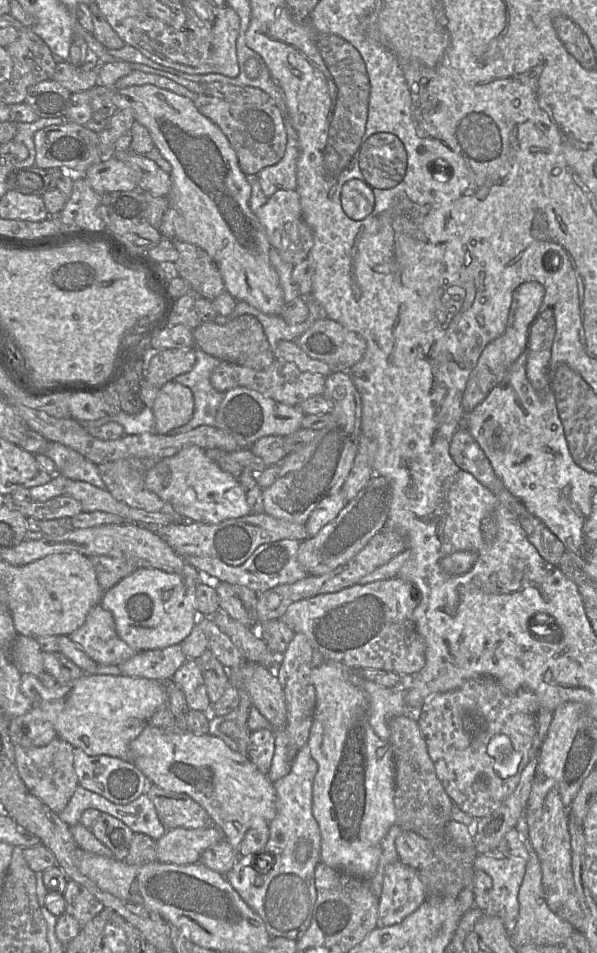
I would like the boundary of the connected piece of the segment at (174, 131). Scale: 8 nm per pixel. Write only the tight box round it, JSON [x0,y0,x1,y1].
[112,84,286,315]

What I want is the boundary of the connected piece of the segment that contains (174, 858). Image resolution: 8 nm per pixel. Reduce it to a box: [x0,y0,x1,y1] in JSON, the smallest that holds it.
[156,825,223,865]

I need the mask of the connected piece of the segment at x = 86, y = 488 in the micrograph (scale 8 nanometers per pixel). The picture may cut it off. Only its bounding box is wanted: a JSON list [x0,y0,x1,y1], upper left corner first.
[65,480,176,526]

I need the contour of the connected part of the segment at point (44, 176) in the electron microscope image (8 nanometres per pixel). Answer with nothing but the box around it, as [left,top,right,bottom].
[7,166,56,196]

